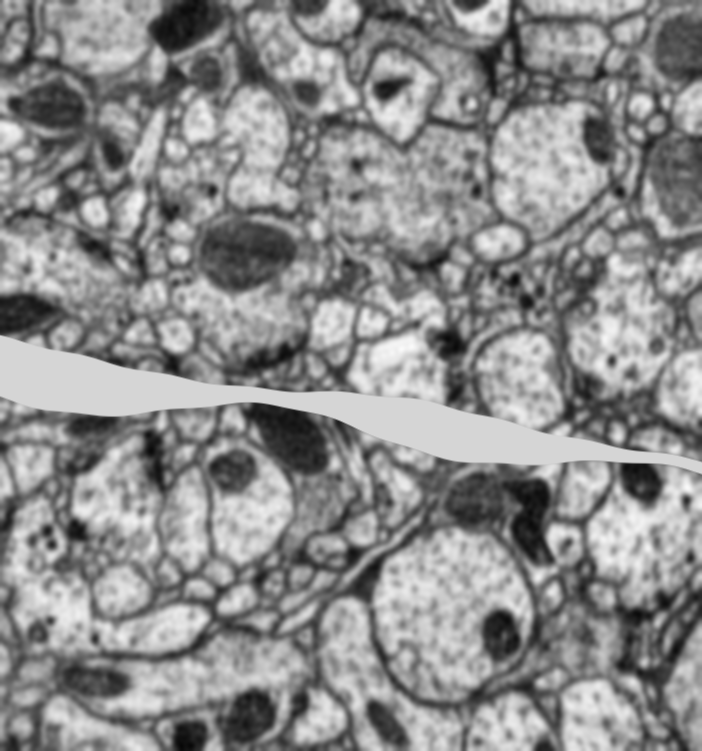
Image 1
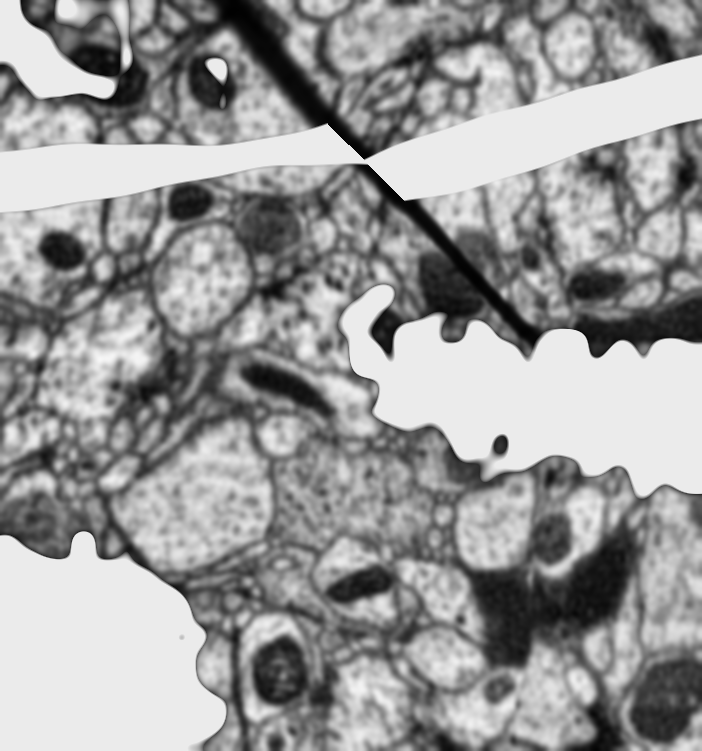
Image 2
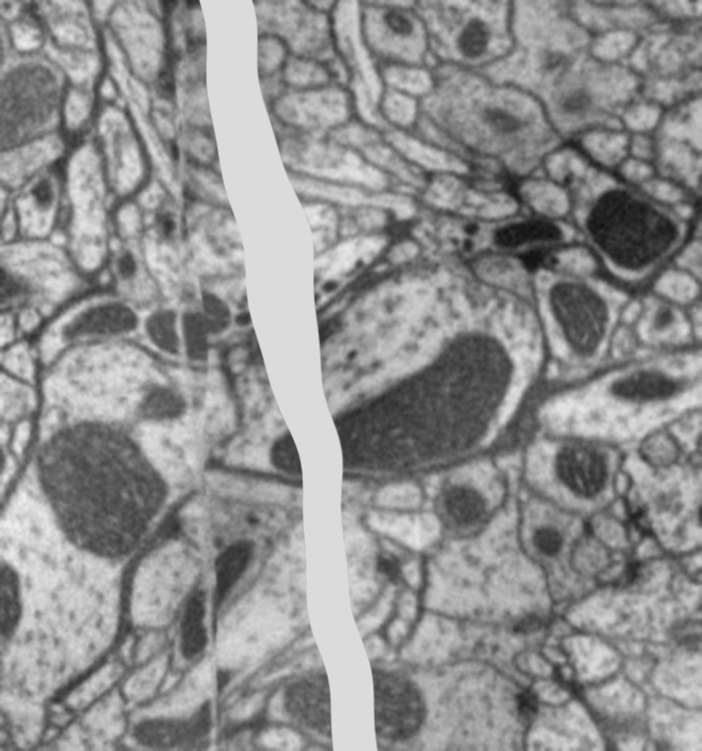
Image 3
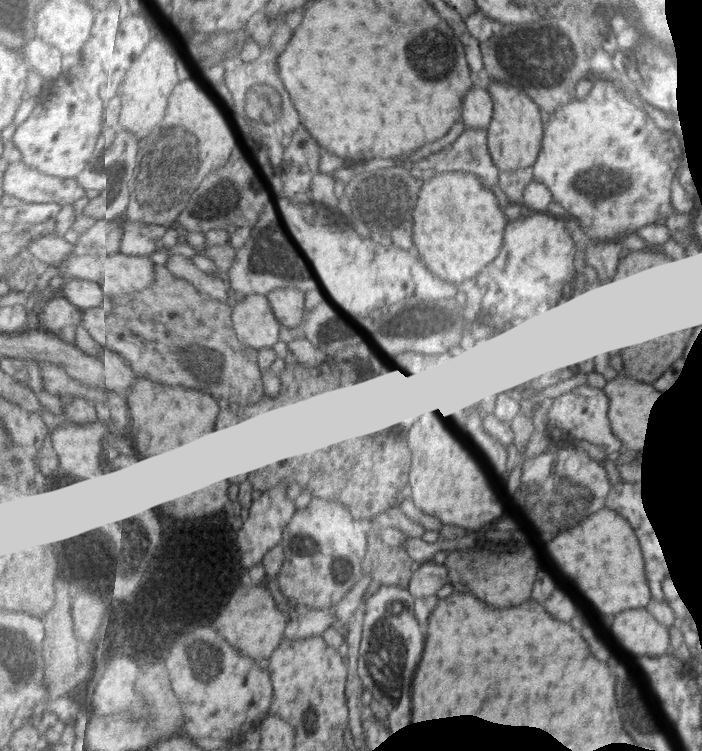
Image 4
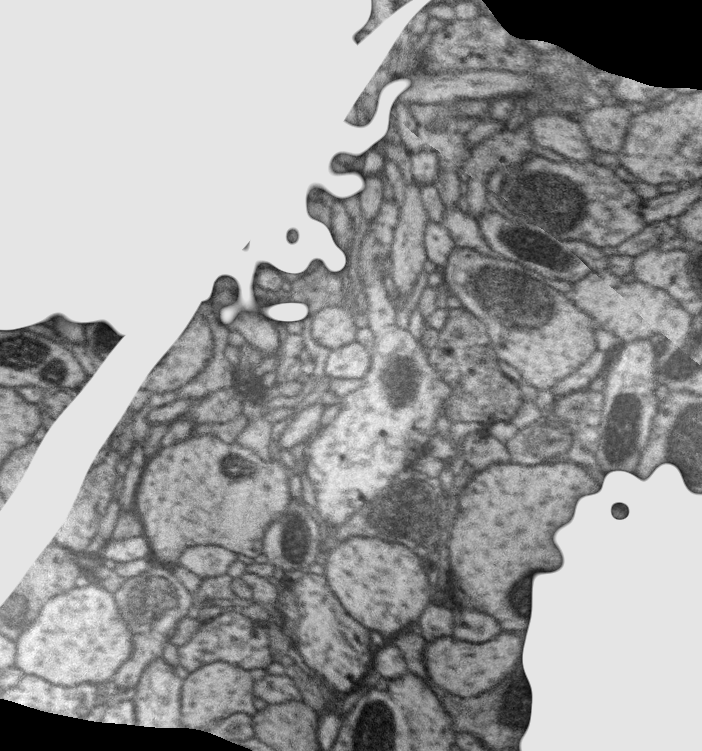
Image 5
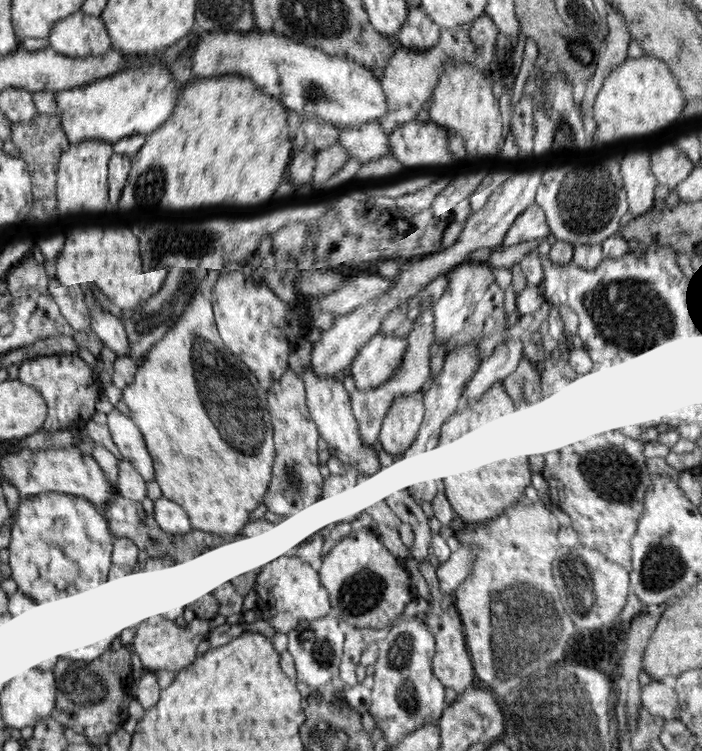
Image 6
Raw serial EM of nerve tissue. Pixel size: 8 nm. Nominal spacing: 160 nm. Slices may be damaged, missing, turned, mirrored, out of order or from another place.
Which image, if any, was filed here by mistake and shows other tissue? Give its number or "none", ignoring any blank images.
3

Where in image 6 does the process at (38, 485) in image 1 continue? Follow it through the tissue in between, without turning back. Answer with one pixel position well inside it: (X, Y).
(671, 169)

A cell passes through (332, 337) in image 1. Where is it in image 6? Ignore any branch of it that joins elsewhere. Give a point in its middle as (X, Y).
(399, 431)

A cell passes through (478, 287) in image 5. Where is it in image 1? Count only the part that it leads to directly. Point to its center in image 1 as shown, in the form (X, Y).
(251, 498)

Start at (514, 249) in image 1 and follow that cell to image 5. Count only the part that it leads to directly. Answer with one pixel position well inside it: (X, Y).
(304, 422)

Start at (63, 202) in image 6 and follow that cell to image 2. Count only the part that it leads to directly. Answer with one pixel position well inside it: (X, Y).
(131, 213)

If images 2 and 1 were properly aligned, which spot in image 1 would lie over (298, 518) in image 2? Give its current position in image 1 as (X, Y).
(460, 158)

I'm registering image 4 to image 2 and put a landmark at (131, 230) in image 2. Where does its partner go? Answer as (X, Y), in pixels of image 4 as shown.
(512, 165)

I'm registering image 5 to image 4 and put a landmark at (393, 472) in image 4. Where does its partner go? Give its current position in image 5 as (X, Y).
(207, 430)

